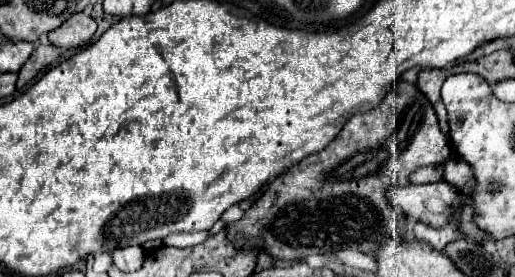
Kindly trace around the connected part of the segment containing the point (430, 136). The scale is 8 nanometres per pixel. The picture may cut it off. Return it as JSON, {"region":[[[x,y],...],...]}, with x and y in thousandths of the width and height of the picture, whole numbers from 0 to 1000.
{"region":[[[775,278],[740,379],[713,408],[685,415],[662,480],[627,545],[588,567],[581,588],[565,596],[565,610],[538,632],[464,798],[437,812],[441,856],[460,899],[503,899],[507,913],[518,906],[518,921],[553,942],[596,935],[612,913],[650,913],[658,899],[685,899],[724,921],[740,906],[740,884],[755,870],[755,856],[767,856],[767,819],[771,856],[794,863],[790,776],[775,791],[748,697],[755,697],[755,682],[767,668],[798,668],[794,632],[806,610],[829,603],[837,588],[868,588],[872,574],[880,574],[880,516],[868,487],[856,480],[841,379],[806,300]]]}

